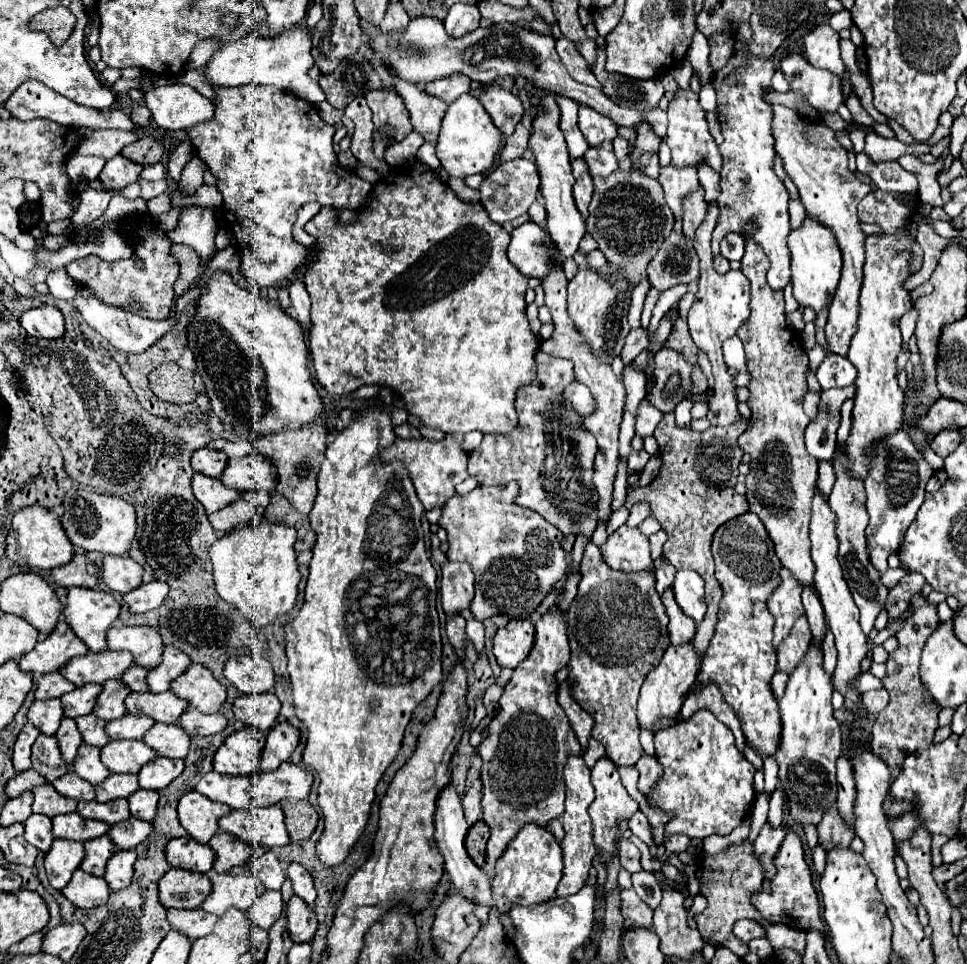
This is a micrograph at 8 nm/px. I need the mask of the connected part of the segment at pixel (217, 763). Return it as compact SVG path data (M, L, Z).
M249 729L235 731L225 739L213 757L213 769L223 775L255 775L259 771L259 757L265 747L265 735Z

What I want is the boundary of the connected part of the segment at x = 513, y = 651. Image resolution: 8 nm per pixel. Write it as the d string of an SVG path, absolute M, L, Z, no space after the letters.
M511 619L507 627L495 633L493 653L501 667L515 669L531 651L535 627L525 619Z

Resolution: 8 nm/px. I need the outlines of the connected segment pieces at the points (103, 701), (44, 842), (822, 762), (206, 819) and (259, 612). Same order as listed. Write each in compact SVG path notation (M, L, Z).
M119 679L105 681L103 683L103 691L97 697L97 703L93 707L93 715L97 715L103 721L113 721L113 719L123 717L127 713L123 701L125 701L125 697L129 693L131 691Z
M31 815L25 821L25 839L37 847L39 851L47 853L51 843L53 843L53 835L51 835L51 819L45 815Z
M809 647L809 653L787 681L785 697L779 701L783 731L775 753L779 781L789 801L789 813L799 825L817 827L825 811L837 801L835 763L843 753L843 731L833 717L831 693L831 675L823 669L823 653L817 647Z
M189 791L179 799L179 821L187 833L199 841L209 843L209 839L219 831L219 817L227 815L231 809L227 805L209 801L197 791Z
M261 521L259 525L239 527L217 539L209 549L213 563L215 591L231 603L253 627L273 625L275 619L287 615L297 605L297 585L301 573L295 557L295 529Z

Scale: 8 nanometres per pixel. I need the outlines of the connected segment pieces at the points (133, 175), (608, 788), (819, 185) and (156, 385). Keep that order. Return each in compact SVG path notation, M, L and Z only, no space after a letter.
M117 155L105 163L103 171L99 173L99 181L111 189L123 189L123 185L137 181L141 171L143 171L143 165L137 165L135 161L129 161L123 155Z
M601 757L595 763L595 767L591 769L591 783L593 783L595 793L597 793L595 801L589 805L589 815L591 815L591 821L593 821L595 845L597 845L597 849L601 849L603 861L607 861L609 855L617 849L615 837L617 837L617 823L619 823L619 819L621 817L631 817L639 809L639 805L623 789L619 773L617 773L617 767L613 765L613 761L609 761L609 757Z
M773 105L773 139L775 139L775 153L781 157L785 165L785 173L793 179L793 183L799 189L801 203L809 217L817 219L821 225L825 225L837 239L837 245L843 253L843 273L837 287L837 293L833 297L833 303L829 307L829 317L825 325L827 341L831 347L831 353L847 355L849 341L853 333L857 331L857 309L859 309L859 289L861 289L861 277L863 277L863 241L865 233L859 227L859 219L855 215L857 203L872 191L872 186L857 181L857 177L847 167L847 149L843 149L833 129L827 125L813 123L805 117L801 117L795 109Z
M163 363L161 367L149 373L149 389L157 399L167 403L193 403L197 399L193 373L179 367L177 363Z

